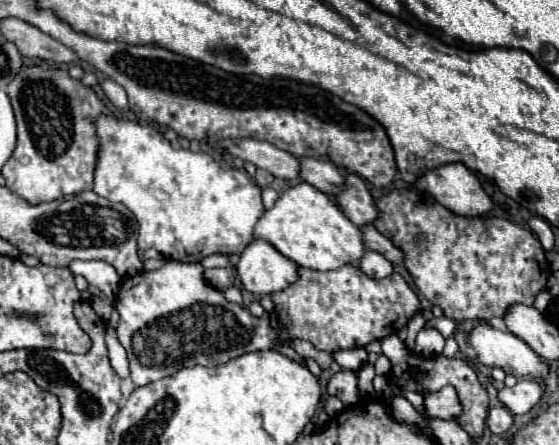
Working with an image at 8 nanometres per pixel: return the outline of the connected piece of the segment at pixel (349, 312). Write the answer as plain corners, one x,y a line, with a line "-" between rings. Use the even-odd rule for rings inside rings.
343,265
335,271
313,271
299,267
297,281
287,289
273,293
279,323
289,337
305,339
321,351
365,347
373,339
397,333
421,309
419,297
407,281
393,273
385,279
371,279
355,265

